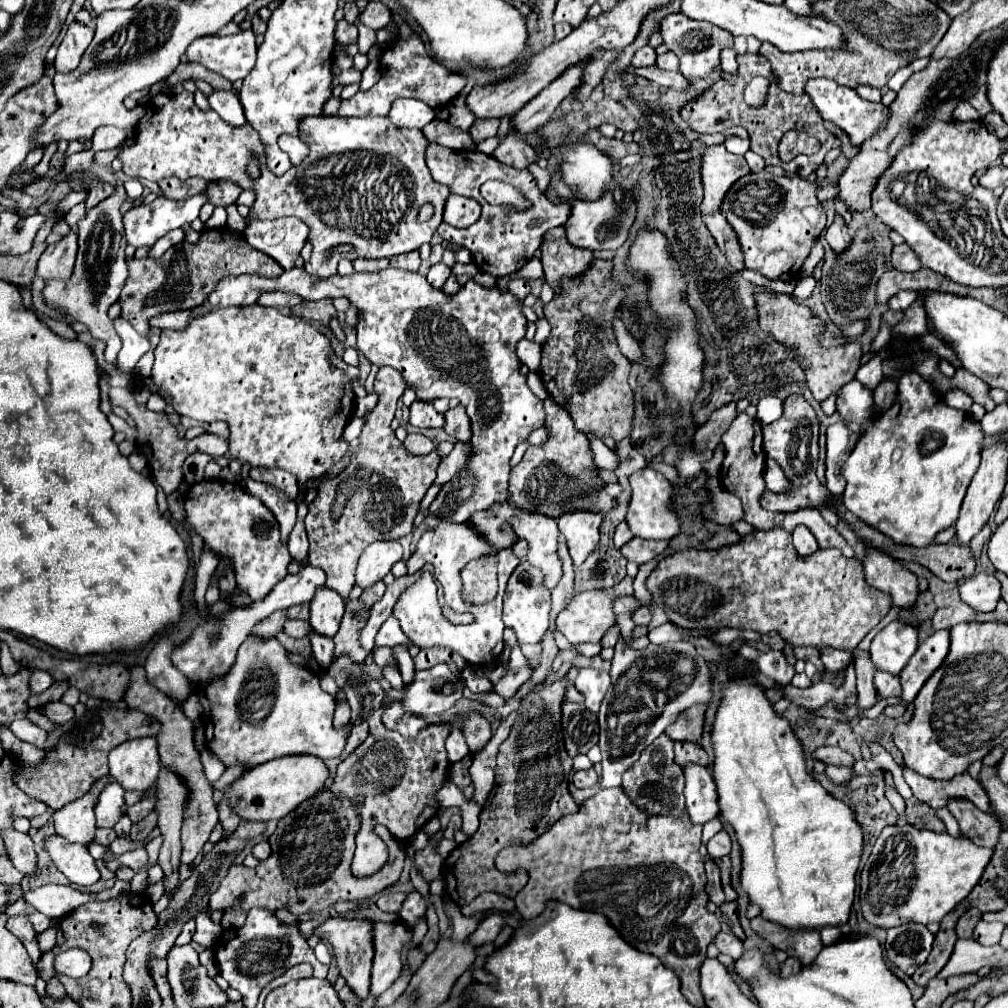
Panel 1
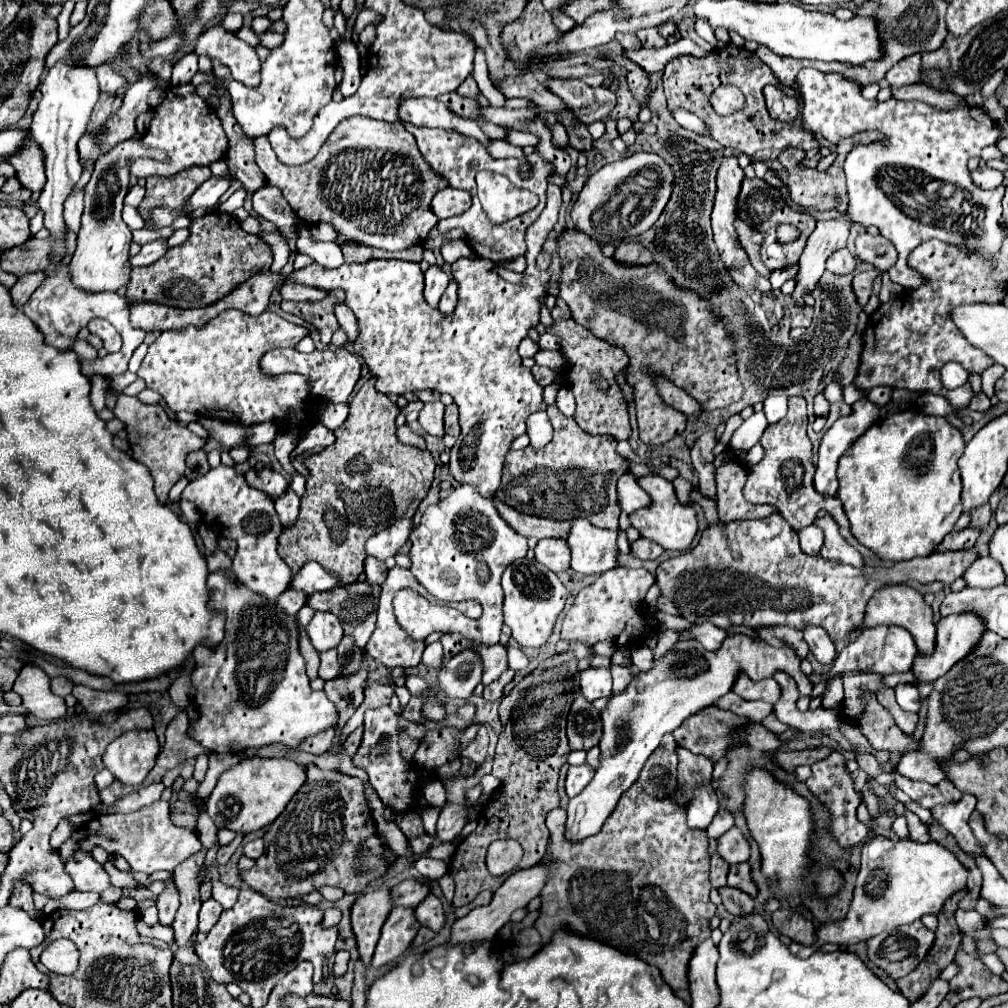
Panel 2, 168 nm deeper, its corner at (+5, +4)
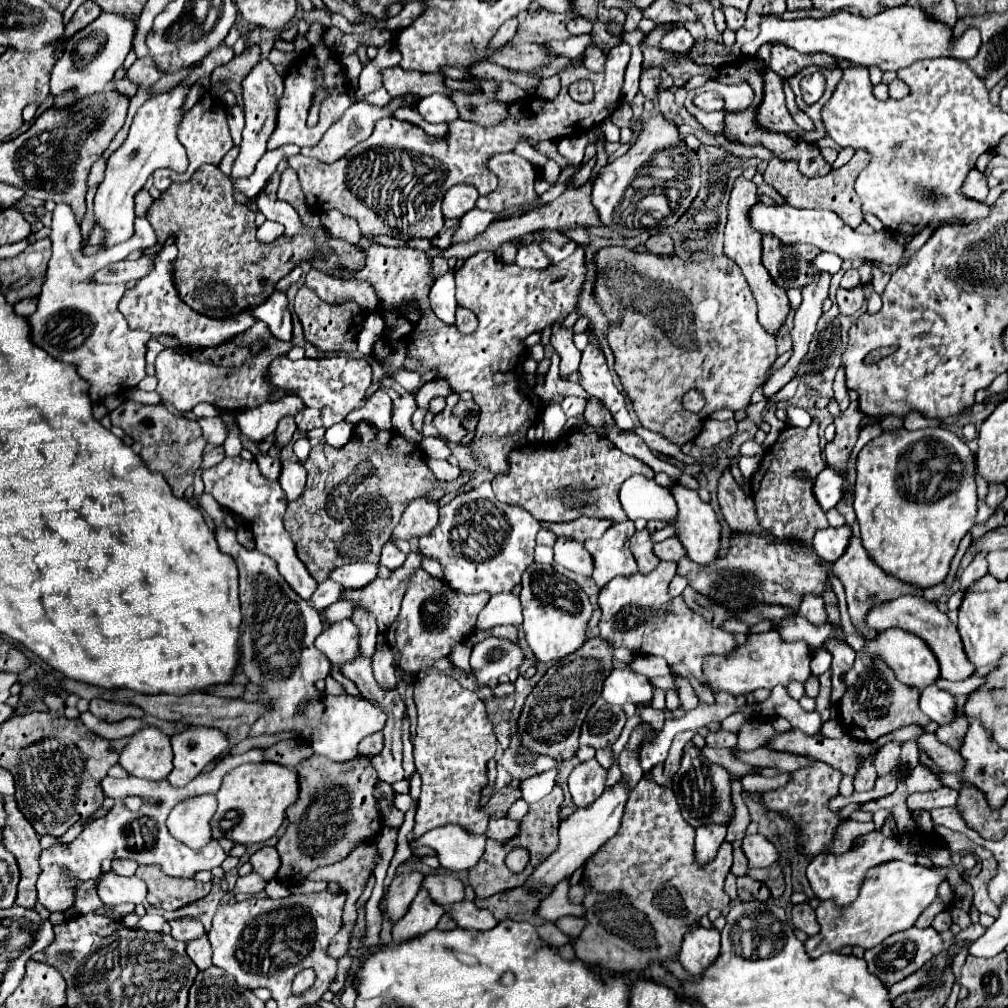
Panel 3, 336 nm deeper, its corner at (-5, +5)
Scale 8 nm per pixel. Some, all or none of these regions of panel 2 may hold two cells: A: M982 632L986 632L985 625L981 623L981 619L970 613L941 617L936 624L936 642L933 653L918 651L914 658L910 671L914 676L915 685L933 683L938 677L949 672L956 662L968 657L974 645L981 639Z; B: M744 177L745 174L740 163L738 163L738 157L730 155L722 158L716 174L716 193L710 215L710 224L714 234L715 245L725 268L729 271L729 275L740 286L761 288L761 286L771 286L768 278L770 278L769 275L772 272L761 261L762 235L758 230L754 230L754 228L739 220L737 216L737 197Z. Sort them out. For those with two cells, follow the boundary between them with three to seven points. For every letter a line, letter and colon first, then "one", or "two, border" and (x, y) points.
A: one
B: two, border (737, 218), (733, 223), (737, 243), (744, 250), (749, 262), (767, 279)

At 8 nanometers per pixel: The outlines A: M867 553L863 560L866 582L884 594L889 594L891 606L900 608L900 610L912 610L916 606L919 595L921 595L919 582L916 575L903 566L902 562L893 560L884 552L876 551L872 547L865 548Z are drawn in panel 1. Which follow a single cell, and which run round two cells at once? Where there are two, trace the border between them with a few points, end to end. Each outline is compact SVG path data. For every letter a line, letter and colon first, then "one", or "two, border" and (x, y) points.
A: one

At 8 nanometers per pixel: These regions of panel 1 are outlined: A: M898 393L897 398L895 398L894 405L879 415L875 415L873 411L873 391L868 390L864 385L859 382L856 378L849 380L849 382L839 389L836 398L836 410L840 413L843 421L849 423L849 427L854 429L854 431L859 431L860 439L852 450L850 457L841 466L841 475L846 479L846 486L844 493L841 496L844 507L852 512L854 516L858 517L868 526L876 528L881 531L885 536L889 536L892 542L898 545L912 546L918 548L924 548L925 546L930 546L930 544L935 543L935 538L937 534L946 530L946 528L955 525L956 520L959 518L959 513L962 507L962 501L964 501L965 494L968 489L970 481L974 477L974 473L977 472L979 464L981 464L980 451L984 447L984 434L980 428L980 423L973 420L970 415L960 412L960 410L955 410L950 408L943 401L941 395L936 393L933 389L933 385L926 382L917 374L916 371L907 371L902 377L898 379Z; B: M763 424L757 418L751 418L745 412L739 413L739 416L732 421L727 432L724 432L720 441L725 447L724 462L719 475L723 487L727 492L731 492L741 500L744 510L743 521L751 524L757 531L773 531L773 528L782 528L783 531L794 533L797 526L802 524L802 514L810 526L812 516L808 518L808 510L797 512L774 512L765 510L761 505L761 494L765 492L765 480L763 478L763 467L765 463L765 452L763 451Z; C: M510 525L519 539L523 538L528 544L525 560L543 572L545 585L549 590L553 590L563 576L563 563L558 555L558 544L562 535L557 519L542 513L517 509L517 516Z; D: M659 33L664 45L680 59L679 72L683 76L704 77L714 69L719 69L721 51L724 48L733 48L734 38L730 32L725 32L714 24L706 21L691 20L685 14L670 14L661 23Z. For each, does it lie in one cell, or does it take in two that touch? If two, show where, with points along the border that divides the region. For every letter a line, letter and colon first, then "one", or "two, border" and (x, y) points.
A: one
B: one
C: one
D: one

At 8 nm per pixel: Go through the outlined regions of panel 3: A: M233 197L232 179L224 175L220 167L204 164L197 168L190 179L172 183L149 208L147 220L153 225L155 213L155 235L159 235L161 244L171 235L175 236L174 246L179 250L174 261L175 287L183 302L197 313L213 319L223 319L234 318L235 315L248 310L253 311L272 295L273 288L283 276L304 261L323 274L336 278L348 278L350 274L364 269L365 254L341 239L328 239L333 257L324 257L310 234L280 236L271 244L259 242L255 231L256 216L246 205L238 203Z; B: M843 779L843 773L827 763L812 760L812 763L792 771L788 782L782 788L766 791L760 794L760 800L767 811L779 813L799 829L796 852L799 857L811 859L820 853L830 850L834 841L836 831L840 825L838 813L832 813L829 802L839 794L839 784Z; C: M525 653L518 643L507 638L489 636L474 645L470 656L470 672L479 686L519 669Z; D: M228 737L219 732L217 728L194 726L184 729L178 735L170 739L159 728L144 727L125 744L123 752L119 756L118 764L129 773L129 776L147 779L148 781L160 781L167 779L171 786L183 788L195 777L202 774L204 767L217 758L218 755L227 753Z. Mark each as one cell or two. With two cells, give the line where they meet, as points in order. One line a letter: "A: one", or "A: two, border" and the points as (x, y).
A: one
B: one
C: one
D: two, border (170, 739), (173, 768), (166, 778)

